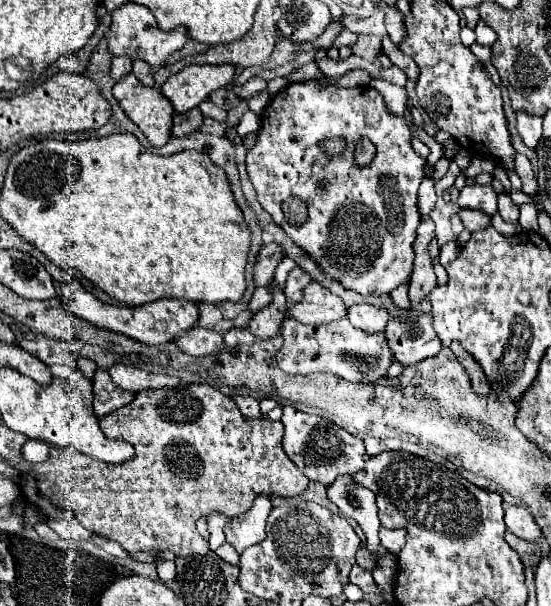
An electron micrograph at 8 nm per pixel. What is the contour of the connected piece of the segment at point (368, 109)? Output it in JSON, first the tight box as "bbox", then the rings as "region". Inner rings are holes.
{"bbox":[246,80,426,296],"region":[[[316,80],[296,82],[276,94],[264,110],[258,140],[246,154],[246,170],[258,192],[262,208],[328,278],[362,296],[384,296],[394,288],[408,284],[414,266],[412,244],[422,218],[416,206],[416,192],[424,178],[426,162],[414,152],[410,142],[412,132],[404,116],[390,114],[382,96],[372,86],[322,88]],[[334,136],[344,136],[348,140],[348,148],[342,154],[328,156],[320,148],[320,142]],[[360,138],[368,138],[376,146],[372,164],[364,168],[354,162],[354,146]],[[288,200],[302,200],[304,208],[286,208]]]}

